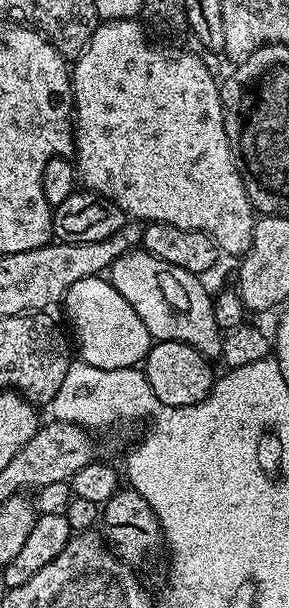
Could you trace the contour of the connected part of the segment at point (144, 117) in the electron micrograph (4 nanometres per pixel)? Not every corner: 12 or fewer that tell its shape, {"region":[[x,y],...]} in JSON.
{"region":[[136,19],[70,71],[74,166],[136,221],[252,248],[220,83]]}

